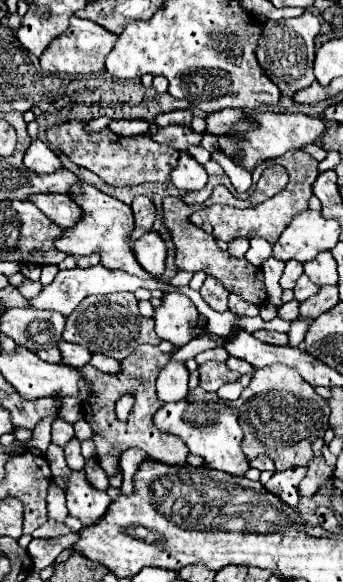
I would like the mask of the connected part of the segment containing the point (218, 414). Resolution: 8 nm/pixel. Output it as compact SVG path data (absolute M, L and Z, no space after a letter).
M172 402L164 404L156 416L154 416L156 426L160 426L164 432L170 432L188 446L188 450L204 460L206 468L222 470L232 476L244 476L248 466L248 460L240 448L242 442L242 428L238 424L238 412L236 408L224 404L224 402Z

